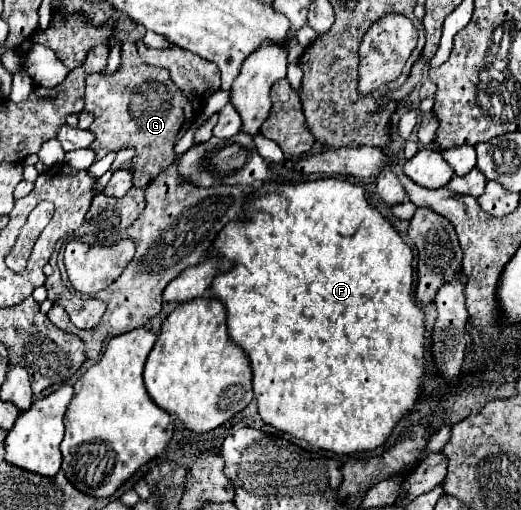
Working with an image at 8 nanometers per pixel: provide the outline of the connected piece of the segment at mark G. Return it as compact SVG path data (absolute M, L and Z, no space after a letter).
M132 41L122 43L120 56L122 63L114 75L86 77L84 111L94 115L94 123L90 125L94 143L90 145L90 149L96 153L96 161L120 149L134 149L134 187L146 189L164 167L174 163L174 145L180 139L180 129L184 123L188 129L196 115L190 99L186 99L184 91L174 85L168 71L144 63Z

